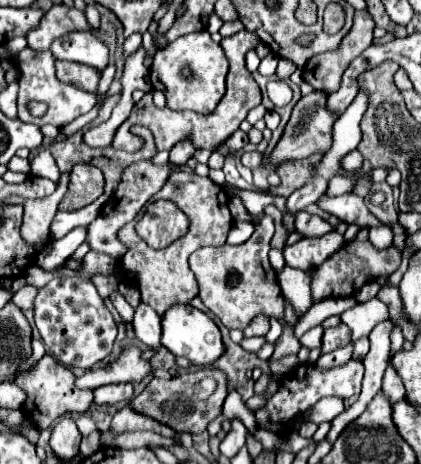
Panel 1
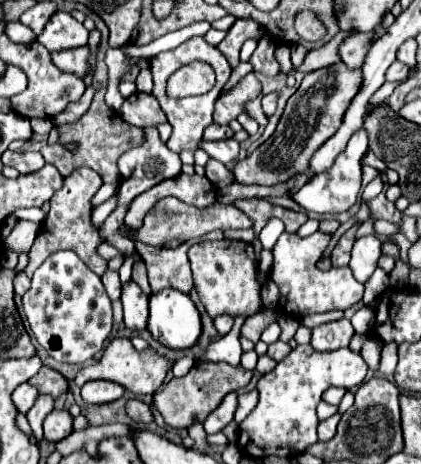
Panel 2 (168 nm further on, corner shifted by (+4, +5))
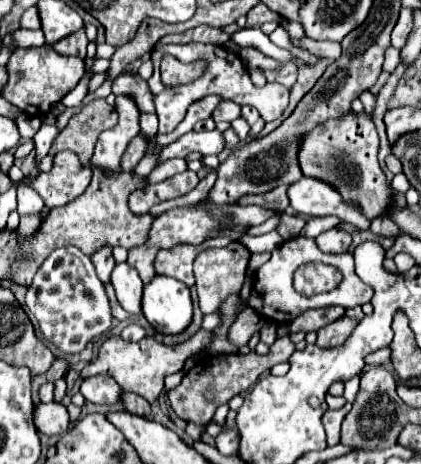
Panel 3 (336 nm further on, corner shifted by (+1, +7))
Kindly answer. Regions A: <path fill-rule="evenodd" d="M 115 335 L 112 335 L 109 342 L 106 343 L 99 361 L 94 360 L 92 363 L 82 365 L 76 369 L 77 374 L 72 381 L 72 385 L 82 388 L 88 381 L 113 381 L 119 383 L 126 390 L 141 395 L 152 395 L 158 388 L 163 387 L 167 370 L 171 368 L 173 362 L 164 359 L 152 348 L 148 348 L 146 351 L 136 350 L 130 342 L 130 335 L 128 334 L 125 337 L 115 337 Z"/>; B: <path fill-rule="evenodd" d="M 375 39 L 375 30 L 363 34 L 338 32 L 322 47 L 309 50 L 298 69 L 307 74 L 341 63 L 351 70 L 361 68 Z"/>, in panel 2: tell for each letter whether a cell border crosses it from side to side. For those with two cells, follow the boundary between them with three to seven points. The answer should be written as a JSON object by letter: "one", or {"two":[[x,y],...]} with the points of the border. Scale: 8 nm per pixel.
{"A":"one","B":{"two":[[351,33],[338,48],[339,57],[342,62]]}}

